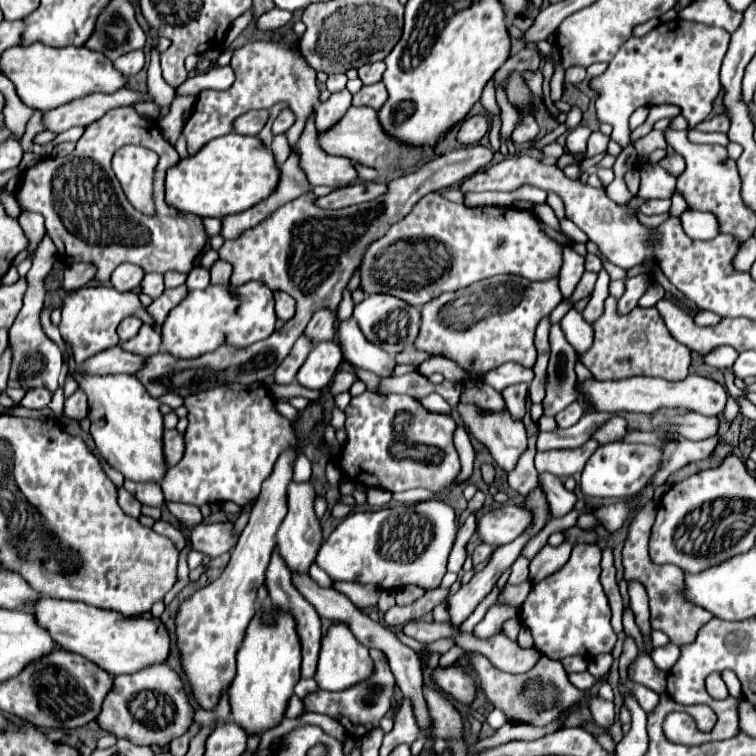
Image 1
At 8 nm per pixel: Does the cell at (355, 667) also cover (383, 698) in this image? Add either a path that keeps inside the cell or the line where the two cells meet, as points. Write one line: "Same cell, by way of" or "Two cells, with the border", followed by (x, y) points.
Two cells, with the border (339, 691), (350, 689), (353, 685), (363, 682), (373, 674), (374, 663), (369, 653), (370, 648)

